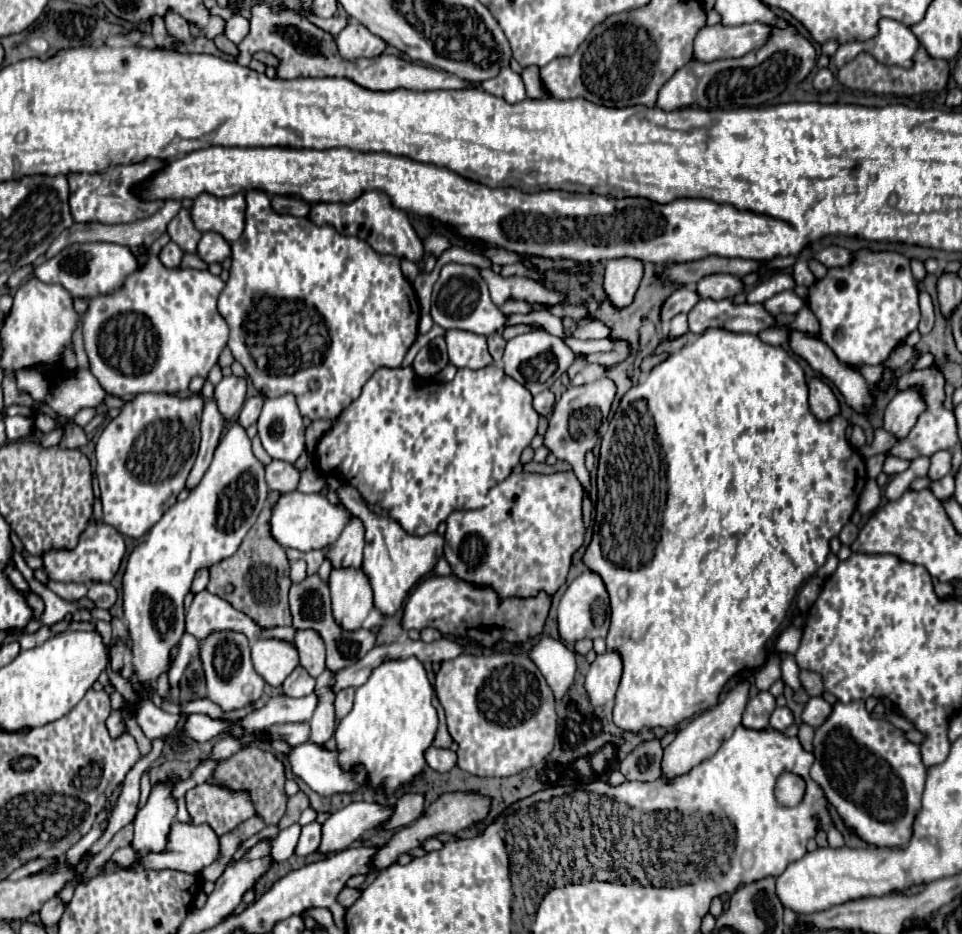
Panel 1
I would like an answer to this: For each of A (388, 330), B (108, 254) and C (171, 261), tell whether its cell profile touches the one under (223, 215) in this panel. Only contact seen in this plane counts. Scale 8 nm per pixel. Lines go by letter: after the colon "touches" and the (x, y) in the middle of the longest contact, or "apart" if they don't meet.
A: touches (245, 219)
B: apart
C: apart

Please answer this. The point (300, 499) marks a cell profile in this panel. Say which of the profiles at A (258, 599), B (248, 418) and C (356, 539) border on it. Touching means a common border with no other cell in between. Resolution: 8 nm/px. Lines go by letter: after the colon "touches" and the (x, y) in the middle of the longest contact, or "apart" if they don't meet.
A: touches (271, 535)
B: apart
C: touches (339, 535)

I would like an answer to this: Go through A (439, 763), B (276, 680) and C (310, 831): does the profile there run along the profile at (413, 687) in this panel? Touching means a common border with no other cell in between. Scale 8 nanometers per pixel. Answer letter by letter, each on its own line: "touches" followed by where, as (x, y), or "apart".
A: touches (423, 754)
B: apart
C: apart

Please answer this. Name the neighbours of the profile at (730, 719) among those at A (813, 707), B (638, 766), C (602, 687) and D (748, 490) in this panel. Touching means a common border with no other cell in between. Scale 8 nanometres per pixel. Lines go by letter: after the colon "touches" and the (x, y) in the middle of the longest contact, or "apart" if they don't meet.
A: apart
B: touches (661, 763)
C: apart
D: touches (701, 711)

